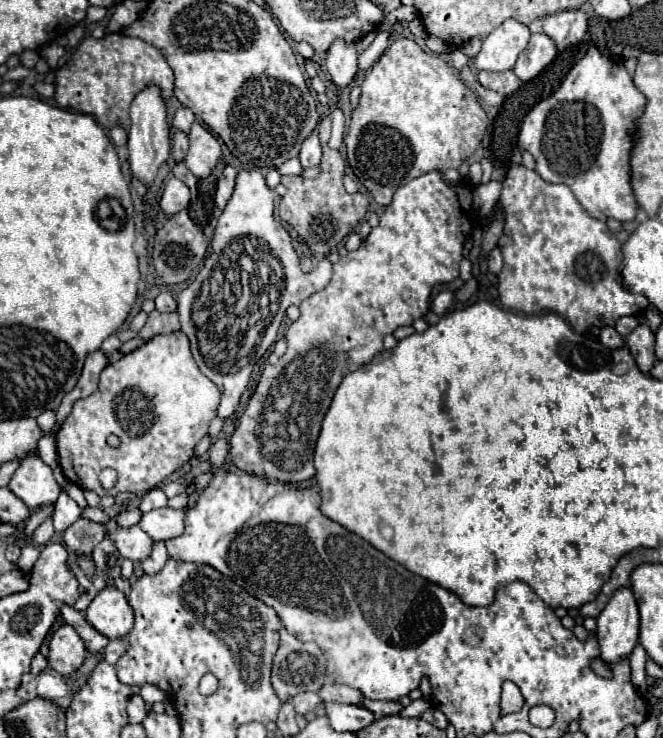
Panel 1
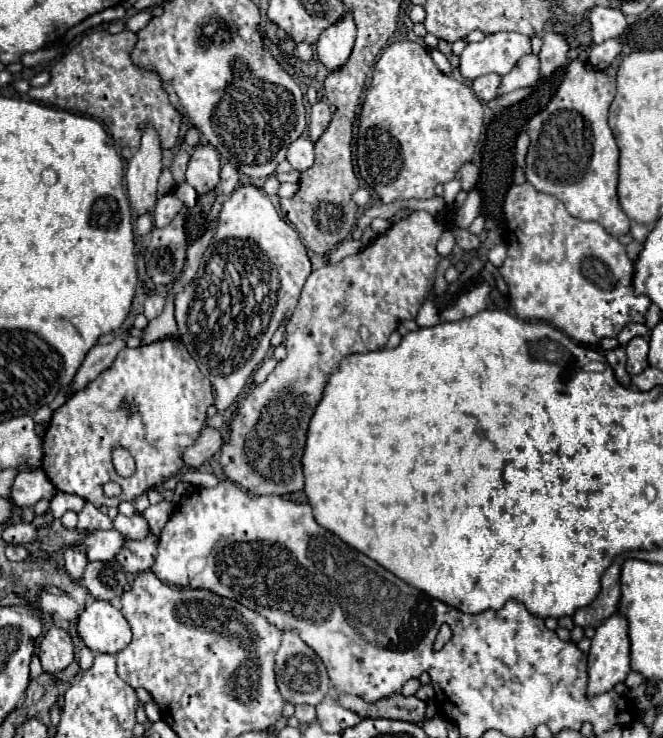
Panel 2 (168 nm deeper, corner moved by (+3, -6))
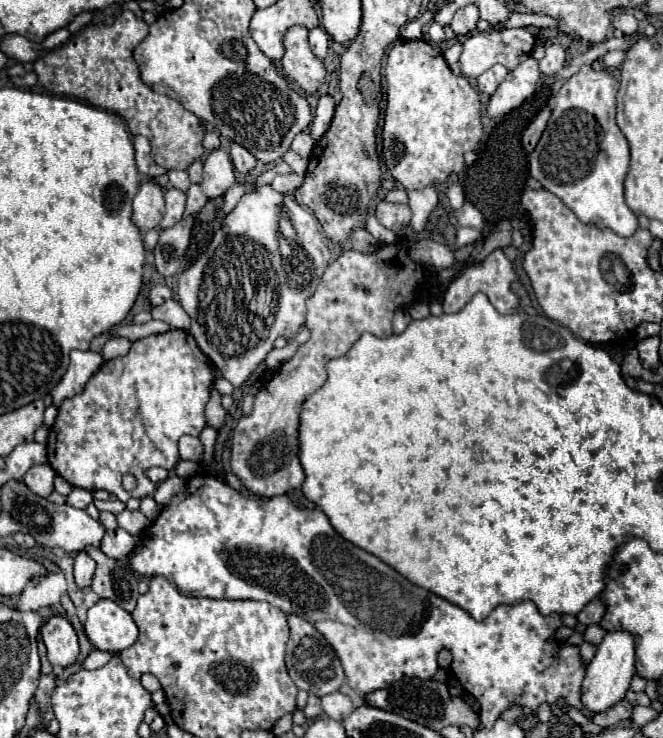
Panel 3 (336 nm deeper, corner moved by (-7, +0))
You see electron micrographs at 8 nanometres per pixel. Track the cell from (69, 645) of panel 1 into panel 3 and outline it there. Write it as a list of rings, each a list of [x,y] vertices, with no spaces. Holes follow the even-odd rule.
[[[52,616],[40,628],[52,666],[68,668],[78,658],[78,636],[66,616]]]

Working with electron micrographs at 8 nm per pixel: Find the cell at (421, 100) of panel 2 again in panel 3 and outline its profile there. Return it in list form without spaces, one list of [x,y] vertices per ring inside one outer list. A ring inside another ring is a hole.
[[[400,40],[392,46],[386,64],[388,106],[384,118],[384,160],[394,176],[406,190],[422,190],[428,184],[440,186],[452,172],[464,170],[464,152],[476,150],[482,136],[480,122],[480,96],[464,76],[454,76],[440,50],[424,40]]]

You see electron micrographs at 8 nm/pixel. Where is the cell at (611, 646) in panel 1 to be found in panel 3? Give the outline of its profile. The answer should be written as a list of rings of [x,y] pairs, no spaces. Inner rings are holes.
[[[608,632],[598,646],[592,662],[586,666],[586,676],[582,682],[582,702],[592,714],[608,712],[616,702],[620,702],[630,688],[630,680],[636,674],[634,668],[634,638],[628,632]]]

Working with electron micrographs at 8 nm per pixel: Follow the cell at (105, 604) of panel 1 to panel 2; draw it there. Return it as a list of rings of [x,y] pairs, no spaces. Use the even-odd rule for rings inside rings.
[[[94,600],[84,608],[78,620],[78,632],[84,644],[94,652],[116,654],[132,640],[128,620],[106,600]]]

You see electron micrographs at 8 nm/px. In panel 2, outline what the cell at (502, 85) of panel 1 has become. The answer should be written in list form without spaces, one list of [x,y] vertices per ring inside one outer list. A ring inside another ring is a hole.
[[[486,74],[486,76],[480,76],[480,78],[476,78],[472,82],[472,90],[474,90],[474,94],[480,100],[488,102],[488,100],[496,98],[500,84],[502,84],[502,76],[498,76],[498,74]]]

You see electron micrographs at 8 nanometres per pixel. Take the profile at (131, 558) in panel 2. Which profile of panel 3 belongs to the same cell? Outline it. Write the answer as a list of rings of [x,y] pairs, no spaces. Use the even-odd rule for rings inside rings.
[[[106,530],[102,542],[100,542],[100,550],[108,556],[108,558],[128,558],[132,548],[138,544],[136,536],[130,536],[126,530]]]

